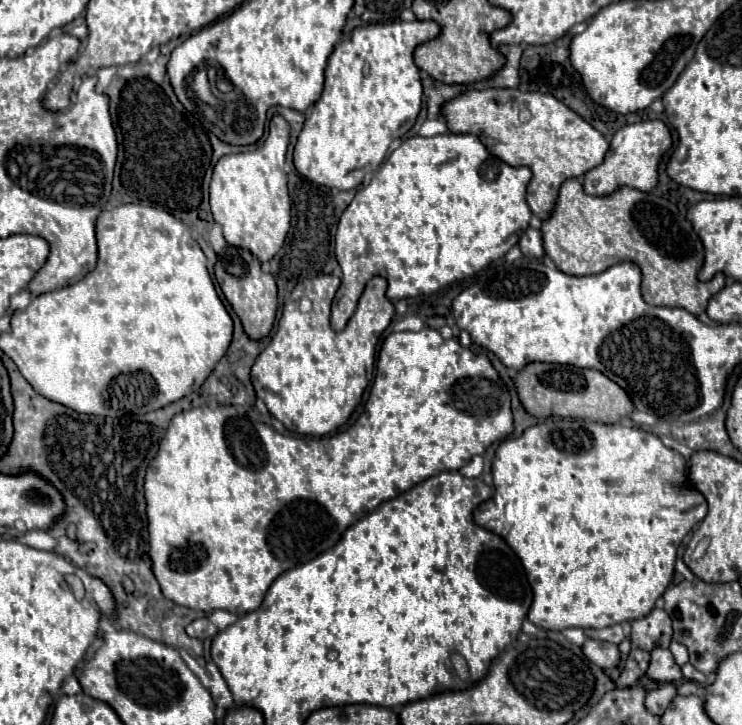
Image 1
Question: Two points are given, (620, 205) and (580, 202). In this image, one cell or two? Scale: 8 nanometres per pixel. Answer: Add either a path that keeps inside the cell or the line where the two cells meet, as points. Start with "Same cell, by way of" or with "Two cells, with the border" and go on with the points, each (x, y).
Same cell, by way of (600, 202)

